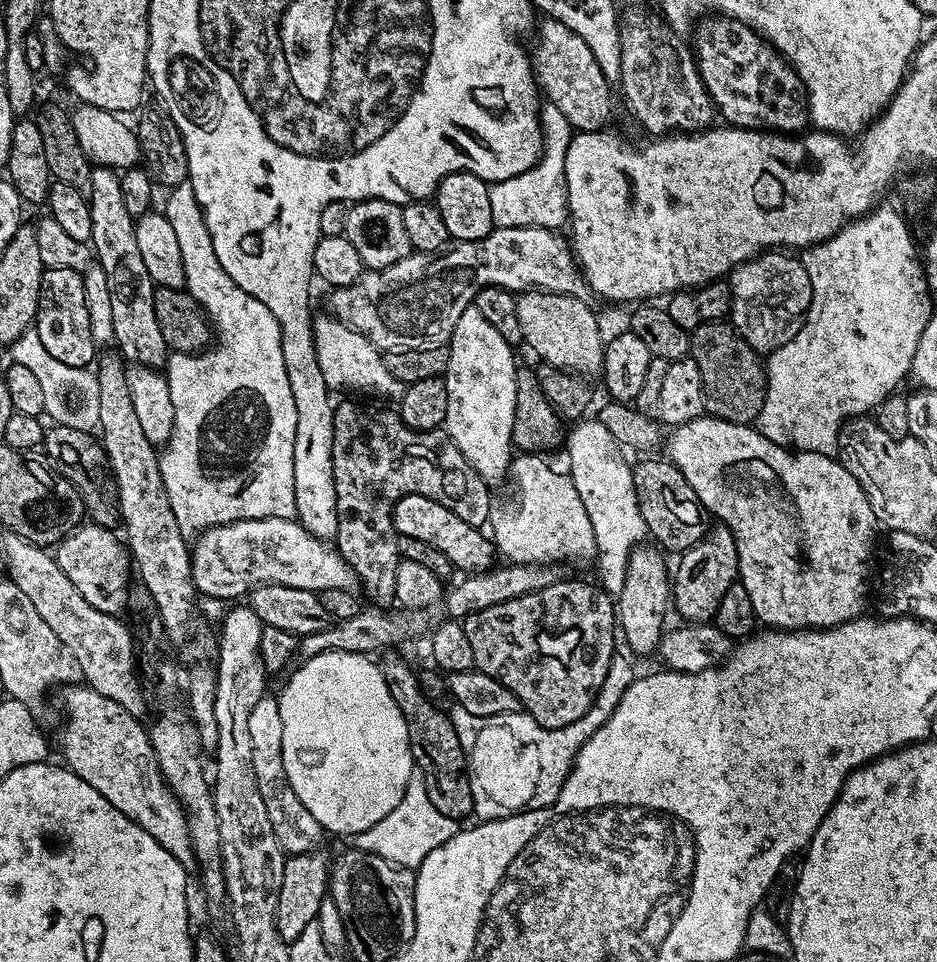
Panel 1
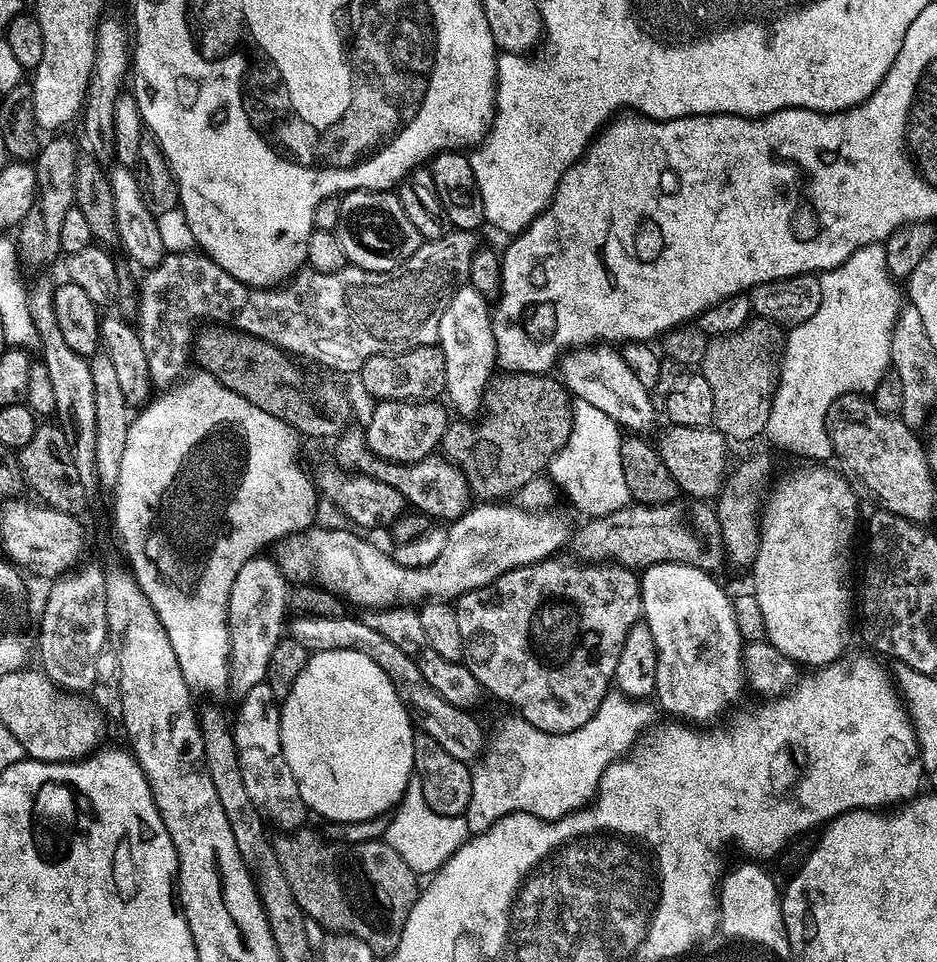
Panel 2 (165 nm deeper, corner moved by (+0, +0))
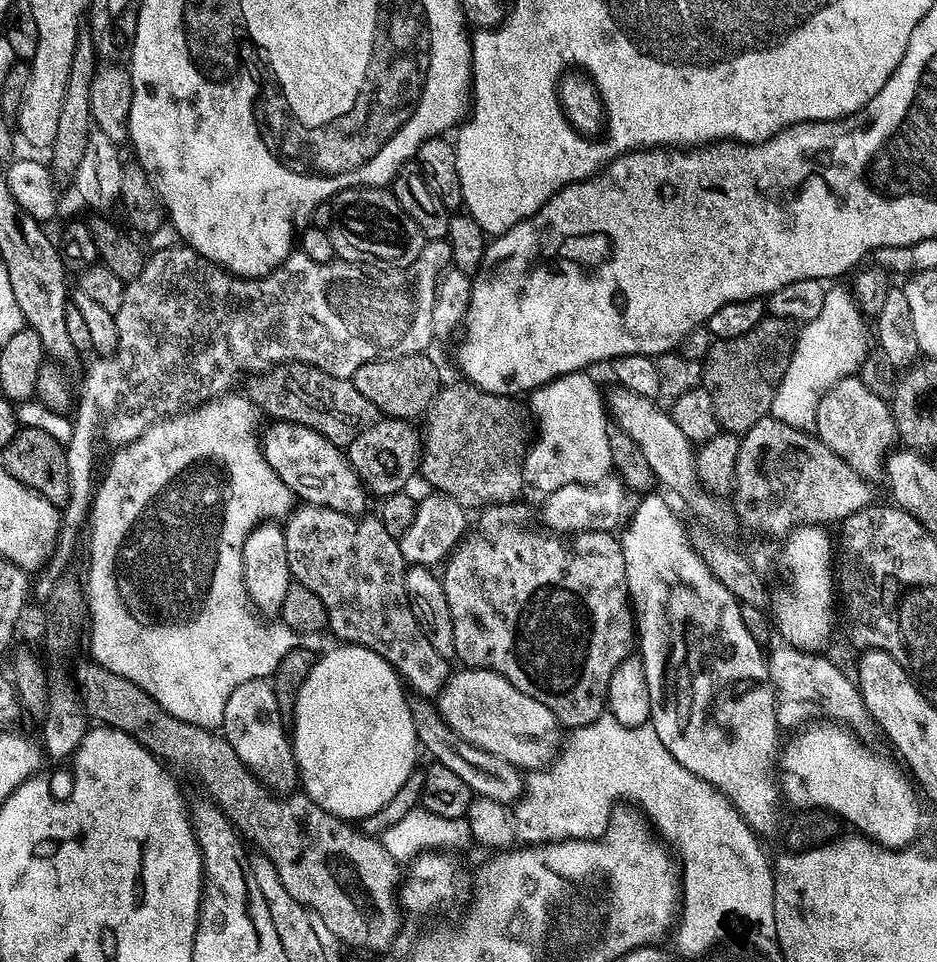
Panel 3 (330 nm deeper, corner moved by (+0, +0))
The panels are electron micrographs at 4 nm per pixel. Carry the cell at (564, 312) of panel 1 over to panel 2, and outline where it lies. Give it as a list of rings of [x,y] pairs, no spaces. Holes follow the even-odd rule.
[[[612,346],[604,347],[608,348],[576,348],[565,356],[563,353],[558,360],[559,379],[576,400],[590,402],[590,406],[602,410],[602,414],[609,416],[621,429],[643,433],[643,428],[652,424],[653,397],[649,389],[644,388],[638,378],[634,378],[619,351]]]

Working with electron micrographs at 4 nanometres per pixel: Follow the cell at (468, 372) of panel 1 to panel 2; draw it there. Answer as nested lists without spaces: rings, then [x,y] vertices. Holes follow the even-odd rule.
[[[465,286],[456,291],[450,306],[446,306],[440,319],[438,347],[446,358],[447,403],[464,415],[461,417],[472,418],[468,416],[481,411],[484,393],[494,376],[492,371],[497,371],[498,368],[490,304],[485,296],[478,294],[478,290]]]

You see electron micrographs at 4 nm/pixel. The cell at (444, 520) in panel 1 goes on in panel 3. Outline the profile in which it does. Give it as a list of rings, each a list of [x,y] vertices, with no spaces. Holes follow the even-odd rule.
[[[271,421],[269,425],[260,436],[263,456],[299,501],[348,515],[365,513],[366,490],[349,466],[345,453],[336,444],[298,423]]]

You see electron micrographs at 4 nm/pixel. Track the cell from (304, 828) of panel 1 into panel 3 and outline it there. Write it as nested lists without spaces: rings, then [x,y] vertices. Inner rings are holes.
[[[267,679],[242,682],[242,686],[238,686],[234,690],[234,694],[230,694],[230,698],[226,698],[222,735],[230,742],[230,746],[234,746],[234,754],[238,754],[238,758],[242,758],[244,765],[252,771],[253,776],[264,787],[271,788],[277,794],[288,794],[295,789],[292,787],[297,787],[300,784],[300,771],[296,769],[294,744],[290,739],[290,732],[282,726],[278,701],[271,683]]]

